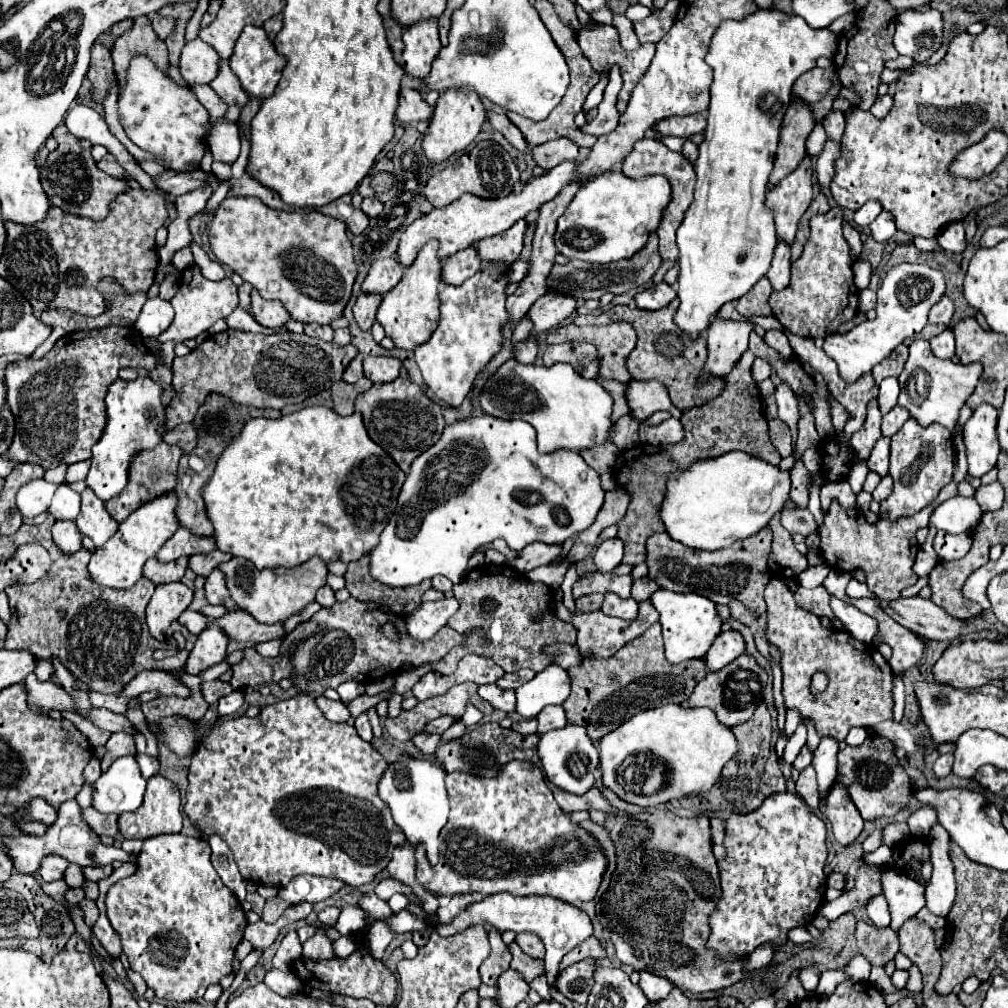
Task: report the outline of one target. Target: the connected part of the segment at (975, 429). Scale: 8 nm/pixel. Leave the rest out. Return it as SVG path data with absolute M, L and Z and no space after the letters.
M981 403L973 411L973 417L963 427L969 473L973 477L985 475L997 463L999 443L995 425L997 425L997 411L989 403Z

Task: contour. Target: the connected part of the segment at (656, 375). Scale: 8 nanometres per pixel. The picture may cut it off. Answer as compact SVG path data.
M671 303L657 311L643 311L639 307L627 307L627 305L615 305L609 311L603 311L599 315L577 315L575 325L611 325L615 321L627 321L637 331L637 347L627 357L627 371L633 379L659 379L663 387L667 387L669 397L675 407L681 411L703 405L709 399L717 397L719 391L723 391L723 379L717 375L707 377L703 383L701 371L707 361L707 343L699 335L699 339L691 339L689 335L683 335L679 327L675 327L675 311L677 305Z

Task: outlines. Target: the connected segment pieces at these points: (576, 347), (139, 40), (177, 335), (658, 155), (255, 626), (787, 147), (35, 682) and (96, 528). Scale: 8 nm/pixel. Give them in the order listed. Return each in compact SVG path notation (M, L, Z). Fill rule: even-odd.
M577 341L577 343L563 343L563 345L547 345L543 353L543 363L553 365L553 363L569 363L579 375L587 379L597 379L597 349L591 343Z
M137 17L133 21L133 29L123 33L115 45L113 45L113 63L115 63L115 73L119 81L119 93L125 87L125 75L131 59L135 55L147 55L163 73L167 73L169 67L169 55L165 43L157 37L157 33L151 27L151 21L147 17Z
M187 267L185 271L181 271L181 283L179 289L175 293L175 297L171 299L171 305L175 309L175 319L173 323L167 327L167 331L161 333L161 343L165 341L175 341L175 343L183 343L187 339L197 337L199 333L207 331L215 321L219 319L227 319L235 307L237 307L237 285L231 279L223 279L223 281L207 281L207 277L203 277L203 273L199 271L199 267Z
M645 137L641 141L635 143L633 151L625 157L623 161L623 173L627 177L651 177L651 175L663 175L669 183L671 183L671 201L669 205L663 209L663 219L659 223L657 235L659 235L659 253L663 259L669 261L677 261L679 259L679 249L677 249L677 241L675 241L675 231L683 221L683 215L689 207L689 203L693 201L693 187L695 187L695 171L693 165L677 151L671 151L669 147L665 147L659 139L655 137Z
M235 609L225 613L221 619L215 619L229 639L237 641L251 641L251 643L261 643L261 641L271 641L271 639L283 639L285 637L285 623L259 623L253 615L247 615L243 609Z
M793 99L787 109L787 117L783 119L781 125L779 149L769 181L771 185L779 183L783 175L791 173L805 157L805 141L813 131L813 127L815 127L815 115L811 111L811 105L803 103L801 99Z
M35 673L25 679L29 707L39 715L49 715L49 711L73 711L79 713L73 695L57 683L53 677L47 681L39 681Z
M87 487L81 493L81 513L77 517L77 527L83 535L91 537L95 547L101 547L119 529L119 521L111 519L105 503Z

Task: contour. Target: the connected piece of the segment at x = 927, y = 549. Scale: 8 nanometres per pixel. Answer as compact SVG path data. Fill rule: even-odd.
M931 523L928 524L927 528L929 530L928 537L926 542L920 545L920 551L918 551L915 563L913 565L913 570L915 573L917 573L919 578L928 575L939 562L939 558L932 547L937 529L935 529Z

